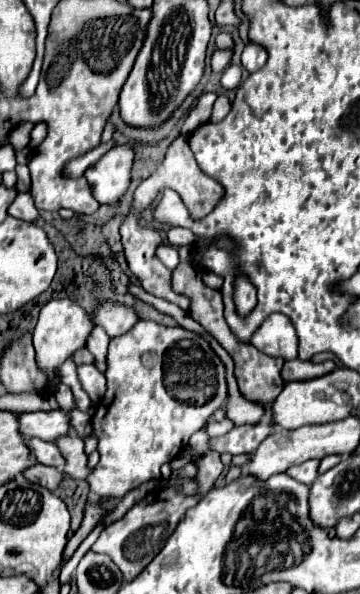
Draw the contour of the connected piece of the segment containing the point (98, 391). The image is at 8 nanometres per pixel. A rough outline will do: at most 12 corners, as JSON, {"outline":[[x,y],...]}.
{"outline":[[92,364],[77,367],[82,390],[98,402],[106,378]]}

